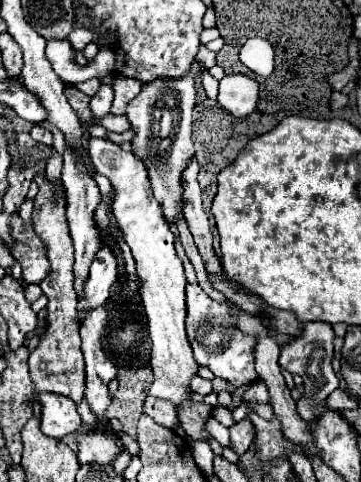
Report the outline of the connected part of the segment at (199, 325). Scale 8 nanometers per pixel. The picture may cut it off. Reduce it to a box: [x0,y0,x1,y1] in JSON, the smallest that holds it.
[186,283,258,387]

